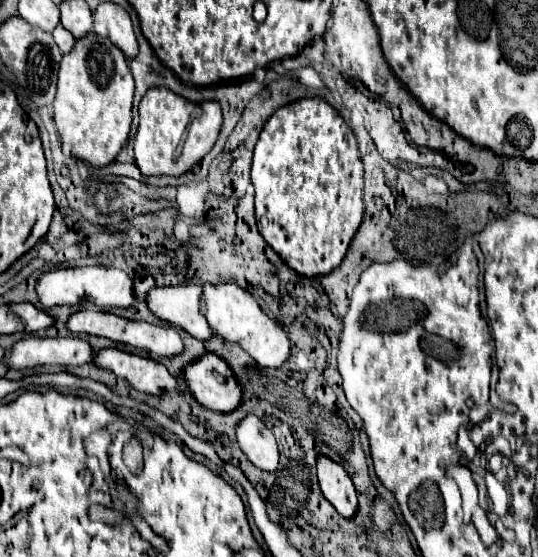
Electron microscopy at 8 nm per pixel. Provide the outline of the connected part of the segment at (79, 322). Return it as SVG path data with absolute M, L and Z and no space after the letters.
M77 311L69 317L67 321L67 329L71 333L77 335L99 335L99 337L107 337L111 341L117 343L125 343L125 345L133 345L139 349L147 349L157 357L169 357L169 355L177 355L183 351L183 341L181 337L171 329L171 327L159 327L159 325L149 325L149 323L141 323L141 321L131 321L131 319L123 319L119 315L113 313L101 313L101 311Z

